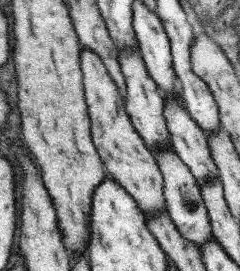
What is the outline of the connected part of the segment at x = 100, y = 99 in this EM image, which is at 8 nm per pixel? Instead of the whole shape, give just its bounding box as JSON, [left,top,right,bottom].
[79,45,167,215]

